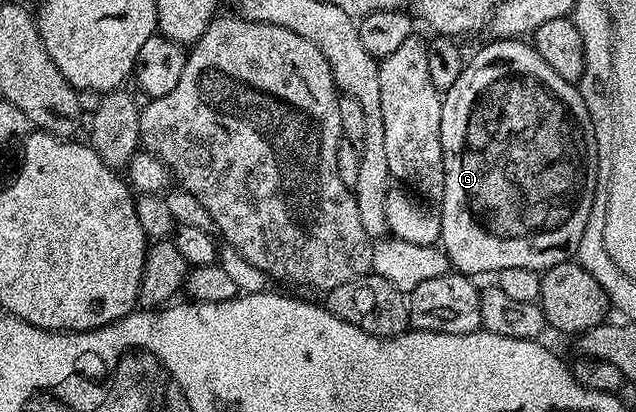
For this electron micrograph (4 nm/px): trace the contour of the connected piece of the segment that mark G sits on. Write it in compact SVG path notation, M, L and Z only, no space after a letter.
M495 38L490 41L475 57L468 59L463 66L463 73L457 78L457 82L453 82L453 86L446 89L445 95L442 97L443 109L441 110L441 150L443 151L443 161L445 162L445 194L441 201L441 247L447 254L450 267L454 271L464 274L476 274L475 272L491 272L498 274L501 270L505 270L509 266L525 266L536 270L546 270L557 266L558 264L568 263L578 253L581 246L581 234L585 234L585 222L589 222L589 210L593 210L593 198L597 191L595 185L595 163L601 156L600 149L595 146L595 135L591 129L591 119L589 118L589 110L585 110L585 102L581 98L578 87L572 81L561 78L561 74L557 74L550 68L541 58L541 54L535 52L534 47L530 43L524 42L519 38Z

